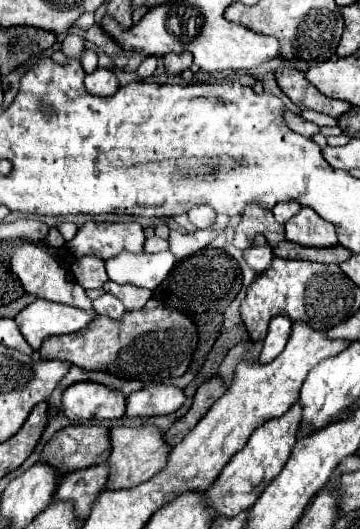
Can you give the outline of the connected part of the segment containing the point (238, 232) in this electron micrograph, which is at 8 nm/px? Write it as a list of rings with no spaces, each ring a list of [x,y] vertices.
[[[257,203],[247,205],[245,211],[241,213],[241,221],[235,229],[235,239],[233,245],[239,249],[249,249],[253,245],[255,235],[265,235],[267,243],[271,247],[275,247],[281,239],[285,239],[285,231],[283,225],[275,221],[273,213],[269,209],[259,207]]]

